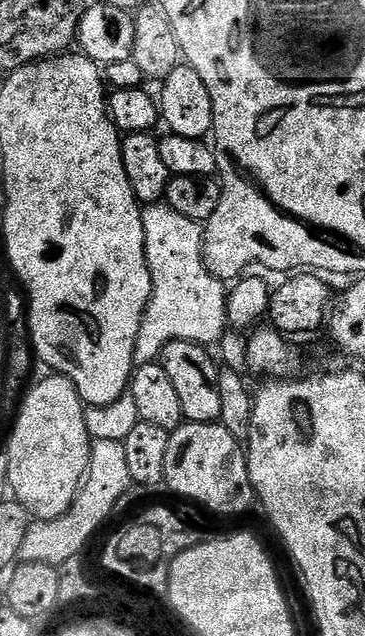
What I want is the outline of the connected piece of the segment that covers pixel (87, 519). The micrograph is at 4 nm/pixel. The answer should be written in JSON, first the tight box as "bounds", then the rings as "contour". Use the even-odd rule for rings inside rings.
{"bounds":[20,440,133,566],"contour":[[[95,440],[91,443],[89,469],[81,482],[81,489],[73,504],[63,515],[54,520],[33,520],[27,530],[27,538],[23,538],[20,559],[24,562],[43,562],[60,566],[68,559],[80,557],[89,544],[89,539],[105,524],[105,519],[117,508],[117,503],[131,488],[133,479],[127,471],[127,457],[123,455],[123,443],[103,442]]]}

